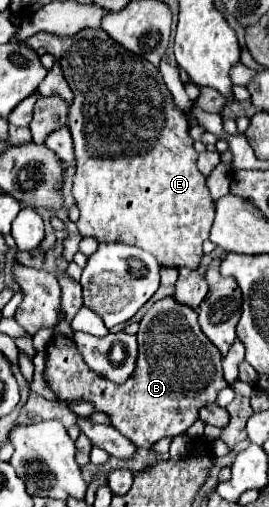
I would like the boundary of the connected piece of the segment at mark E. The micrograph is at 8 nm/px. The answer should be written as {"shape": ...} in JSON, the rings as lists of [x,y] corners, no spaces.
{"shape":[[[81,30],[75,36],[53,36],[39,32],[21,44],[37,50],[45,46],[57,58],[75,100],[69,106],[67,126],[75,144],[77,174],[73,196],[81,210],[77,230],[83,238],[117,242],[151,252],[161,266],[197,268],[203,258],[201,244],[213,224],[213,198],[205,186],[205,176],[197,168],[197,152],[189,138],[187,116],[173,104],[159,68],[117,44],[103,30]]]}

